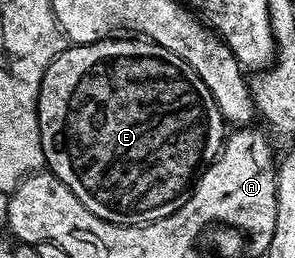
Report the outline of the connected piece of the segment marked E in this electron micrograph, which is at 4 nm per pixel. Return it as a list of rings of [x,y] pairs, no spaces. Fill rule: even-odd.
[[[110,36],[99,42],[82,46],[69,44],[62,49],[60,54],[53,57],[39,88],[37,123],[41,129],[41,151],[45,157],[48,173],[63,180],[63,184],[67,184],[67,188],[71,188],[71,192],[75,192],[75,196],[79,196],[81,203],[87,208],[91,208],[91,212],[95,212],[95,216],[99,216],[99,220],[107,220],[111,224],[138,226],[155,220],[163,220],[180,208],[183,195],[190,189],[194,179],[198,177],[203,164],[220,155],[221,147],[227,137],[227,123],[221,117],[207,84],[203,84],[203,80],[199,80],[199,76],[195,72],[195,68],[191,68],[191,64],[187,64],[179,56],[175,56],[175,52],[163,48],[157,42],[150,42],[144,37],[117,37],[119,36]]]

